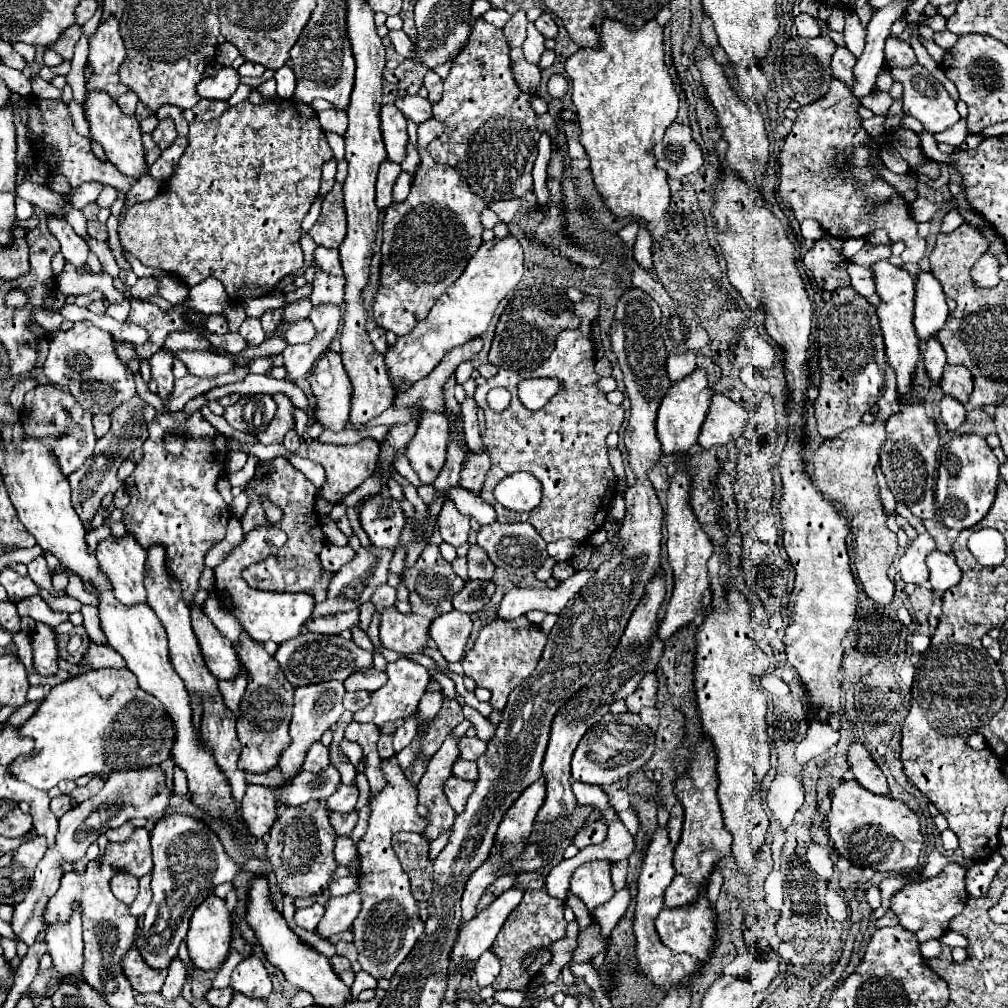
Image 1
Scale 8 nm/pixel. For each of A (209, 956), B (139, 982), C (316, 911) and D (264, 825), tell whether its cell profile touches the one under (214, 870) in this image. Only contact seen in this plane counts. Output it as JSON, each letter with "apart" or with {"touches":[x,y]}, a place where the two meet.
{"A":{"touches":[193,912]},"B":{"touches":[146,962]},"C":"apart","D":"apart"}

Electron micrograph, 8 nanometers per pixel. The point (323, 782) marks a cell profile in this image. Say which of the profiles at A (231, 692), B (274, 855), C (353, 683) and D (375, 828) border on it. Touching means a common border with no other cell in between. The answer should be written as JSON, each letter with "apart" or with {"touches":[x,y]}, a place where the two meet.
{"A":"apart","B":{"touches":[306,802]},"C":"apart","D":"apart"}

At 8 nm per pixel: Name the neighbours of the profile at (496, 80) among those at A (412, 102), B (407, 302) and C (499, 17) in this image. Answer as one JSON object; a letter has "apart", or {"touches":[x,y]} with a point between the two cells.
{"A":{"touches":[431,111]},"B":{"touches":[449,164]},"C":{"touches":[491,23]}}

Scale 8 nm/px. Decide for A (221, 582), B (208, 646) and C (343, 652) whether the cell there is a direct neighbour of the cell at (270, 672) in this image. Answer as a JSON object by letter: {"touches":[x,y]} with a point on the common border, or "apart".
{"A":{"touches":[252,637]},"B":{"touches":[238,657]},"C":{"touches":[282,672]}}

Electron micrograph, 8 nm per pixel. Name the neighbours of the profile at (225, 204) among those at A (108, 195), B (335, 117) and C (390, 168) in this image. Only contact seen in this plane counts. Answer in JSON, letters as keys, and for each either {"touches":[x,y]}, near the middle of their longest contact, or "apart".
{"A":"apart","B":{"touches":[320,123]},"C":"apart"}

